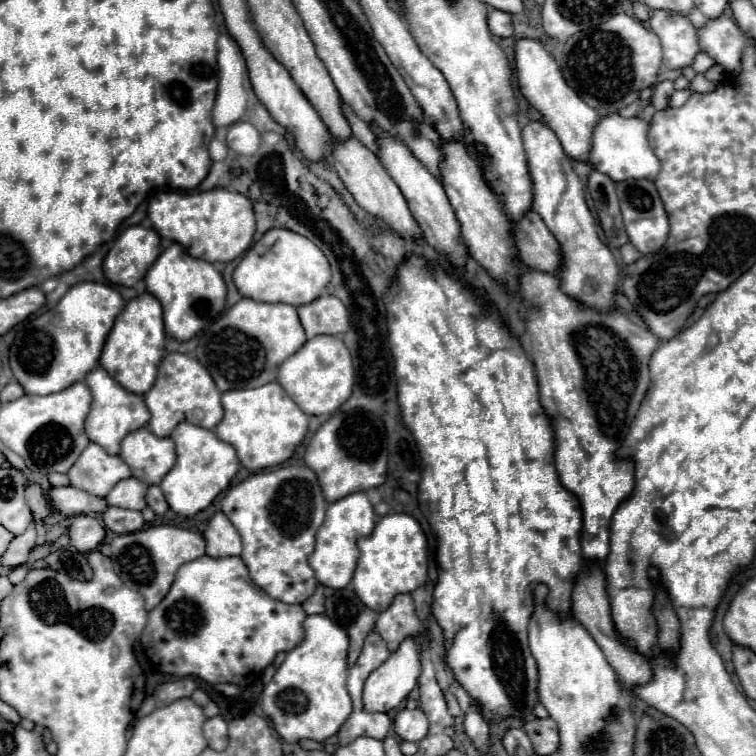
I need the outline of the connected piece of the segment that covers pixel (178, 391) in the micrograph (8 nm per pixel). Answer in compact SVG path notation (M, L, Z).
M169 353L161 361L157 381L145 393L145 403L151 413L149 429L157 437L171 435L171 429L175 429L175 425L179 421L195 421L195 425L213 429L223 417L221 393L219 393L215 381L207 373L207 369L193 355L187 355L187 353Z

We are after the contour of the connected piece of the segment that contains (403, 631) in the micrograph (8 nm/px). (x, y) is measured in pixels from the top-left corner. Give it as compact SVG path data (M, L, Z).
M401 593L399 597L395 597L389 609L379 613L375 631L385 639L389 651L393 653L403 639L421 639L427 633L427 625L417 617L411 595Z

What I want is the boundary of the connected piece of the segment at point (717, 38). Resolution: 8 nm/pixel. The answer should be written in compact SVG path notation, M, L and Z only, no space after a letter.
M729 15L717 17L715 21L709 19L699 31L701 51L709 53L727 73L733 75L739 75L741 71L741 55L747 43L747 37Z

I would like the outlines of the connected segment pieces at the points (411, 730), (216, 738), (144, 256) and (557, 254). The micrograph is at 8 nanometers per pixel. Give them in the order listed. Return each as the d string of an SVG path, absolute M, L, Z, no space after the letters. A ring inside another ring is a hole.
M401 709L393 719L393 729L405 741L421 741L429 729L427 715L421 709Z
M211 717L205 721L203 725L203 735L207 739L207 745L215 751L223 751L229 743L229 735L227 735L227 723L223 721L223 717Z
M133 225L115 239L113 249L105 257L103 271L111 283L133 287L145 277L159 253L163 253L163 243L157 231Z
M529 211L527 217L517 223L515 241L521 259L529 267L545 273L561 271L563 255L561 255L559 241L535 211Z

